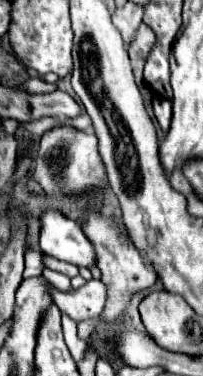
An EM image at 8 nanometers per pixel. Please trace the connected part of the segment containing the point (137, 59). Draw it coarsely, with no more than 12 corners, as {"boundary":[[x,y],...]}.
{"boundary":[[142,25],[128,47],[136,83],[156,43],[156,33]]}

